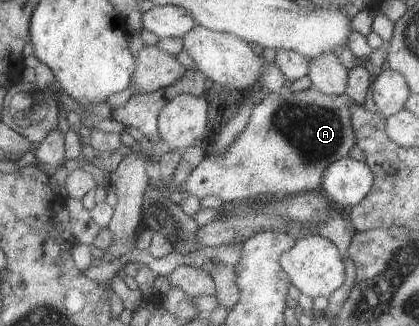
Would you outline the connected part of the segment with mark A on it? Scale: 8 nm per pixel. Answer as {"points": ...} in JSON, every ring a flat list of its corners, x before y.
{"points":[[312,86,296,92,290,91,286,96,270,93,263,99,256,100,251,108,248,122,239,135,236,135,223,152,205,154,181,184,180,192,187,192,188,195,199,199,212,195,230,203,320,191,326,167,338,159,348,157,351,148,356,144,357,136,350,120,349,108,352,104,353,100,345,94,325,95]]}

